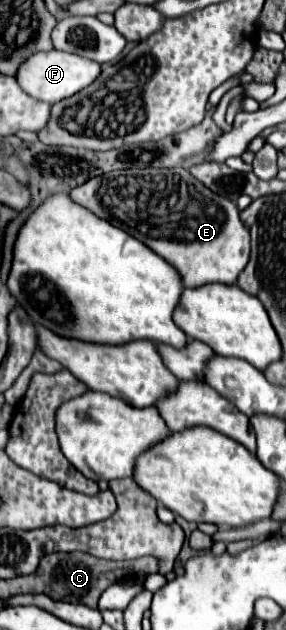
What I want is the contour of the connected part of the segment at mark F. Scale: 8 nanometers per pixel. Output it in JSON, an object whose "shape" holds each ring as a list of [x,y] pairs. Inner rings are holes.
{"shape":[[[40,51],[32,53],[16,71],[16,81],[22,87],[24,93],[28,93],[34,99],[46,101],[46,103],[56,103],[60,99],[66,99],[68,95],[74,95],[76,91],[88,87],[96,77],[100,75],[100,65],[96,61],[90,61],[80,55],[64,53],[64,51]]]}

